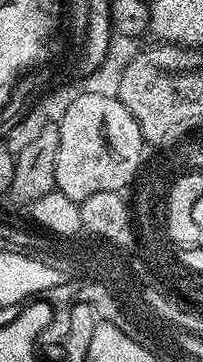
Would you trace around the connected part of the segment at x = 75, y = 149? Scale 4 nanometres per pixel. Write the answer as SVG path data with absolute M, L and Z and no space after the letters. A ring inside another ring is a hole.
M83 90L72 102L72 105L69 105L65 110L57 125L60 143L59 148L56 149L54 185L60 193L64 193L64 197L72 197L72 201L81 204L94 193L107 192L112 187L119 187L130 179L130 175L136 175L143 166L144 140L140 133L140 127L136 125L136 117L132 117L132 113L128 113L128 109L119 101L117 94L105 95L102 91Z

